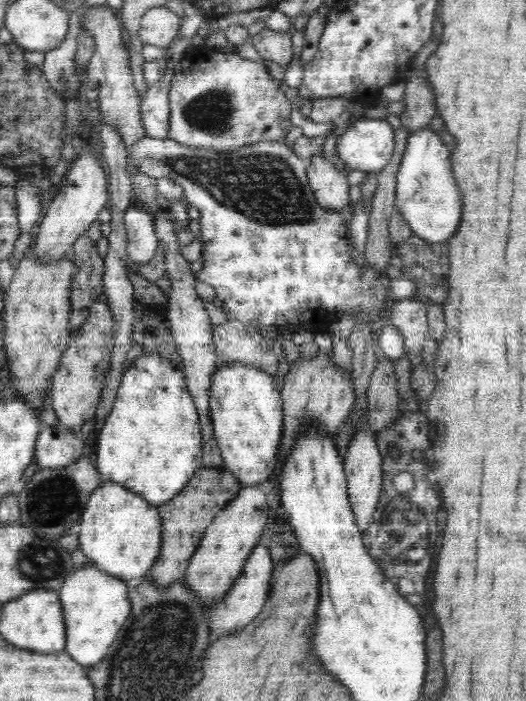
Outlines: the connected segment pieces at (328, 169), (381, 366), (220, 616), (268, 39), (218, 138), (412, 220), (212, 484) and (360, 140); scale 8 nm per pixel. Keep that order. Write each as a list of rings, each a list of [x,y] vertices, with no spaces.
[[[323,153],[315,154],[308,161],[308,182],[318,205],[332,213],[341,212],[350,204],[348,190],[351,186],[346,172],[338,170]]]
[[[392,360],[379,362],[369,378],[370,390],[367,392],[367,426],[372,432],[380,432],[394,424],[400,414],[400,398],[394,380]]]
[[[258,543],[253,547],[252,553],[244,564],[242,573],[232,585],[232,588],[223,596],[222,601],[216,601],[211,606],[209,617],[209,630],[216,636],[232,634],[232,630],[240,630],[240,626],[246,626],[256,618],[264,606],[264,600],[268,598],[268,586],[271,584],[271,576],[274,574],[274,564],[268,547]]]
[[[264,28],[252,38],[252,44],[264,61],[287,66],[293,57],[292,35],[293,31],[277,32]]]
[[[192,46],[174,68],[172,86],[168,90],[169,122],[168,138],[181,145],[197,149],[214,149],[216,152],[240,149],[260,140],[284,140],[290,132],[290,101],[280,92],[280,86],[270,78],[264,66],[240,58],[238,53],[218,52],[218,48]]]
[[[421,127],[410,134],[405,146],[399,171],[397,173],[397,189],[393,203],[394,214],[400,214],[408,222],[412,233],[428,243],[441,243],[454,236],[459,229],[463,214],[463,199],[455,181],[455,174],[450,166],[450,152],[446,144],[440,142],[438,134]]]
[[[202,466],[192,475],[191,480],[178,495],[163,505],[158,505],[163,530],[160,556],[156,558],[152,570],[144,580],[152,581],[156,589],[184,581],[189,560],[196,552],[208,525],[213,521],[216,513],[240,494],[243,488],[244,485],[228,469]]]
[[[360,118],[338,140],[335,150],[348,166],[379,172],[390,162],[394,146],[394,127],[386,118]]]

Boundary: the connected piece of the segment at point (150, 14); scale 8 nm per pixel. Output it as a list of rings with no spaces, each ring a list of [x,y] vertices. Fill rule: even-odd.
[[[163,6],[145,8],[141,24],[137,26],[139,39],[156,46],[168,46],[176,36],[183,19]]]

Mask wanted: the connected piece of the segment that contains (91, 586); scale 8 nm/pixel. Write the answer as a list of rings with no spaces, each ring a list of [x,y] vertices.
[[[91,563],[76,568],[66,576],[59,589],[59,599],[64,611],[66,652],[76,662],[92,666],[106,656],[108,648],[116,640],[118,630],[131,612],[130,589],[129,582],[116,578]]]

